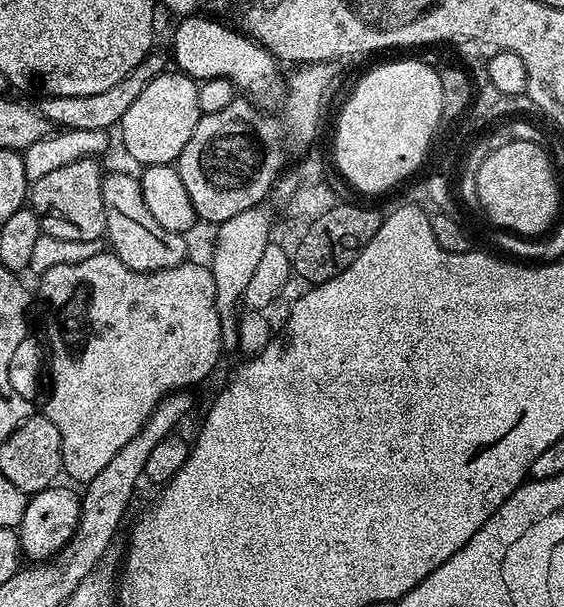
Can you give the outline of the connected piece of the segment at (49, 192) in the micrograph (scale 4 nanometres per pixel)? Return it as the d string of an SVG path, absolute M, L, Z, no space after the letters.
M98 158L73 161L71 165L62 165L59 169L48 173L40 180L32 182L29 187L29 207L39 218L42 234L61 237L61 241L93 241L102 240L107 229L107 210L103 200L104 168L99 168Z

